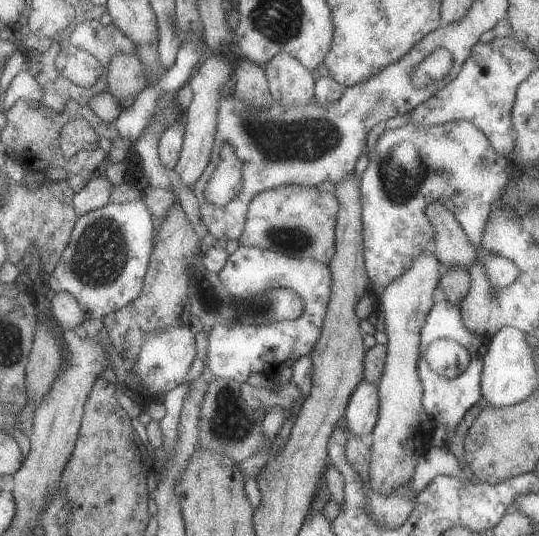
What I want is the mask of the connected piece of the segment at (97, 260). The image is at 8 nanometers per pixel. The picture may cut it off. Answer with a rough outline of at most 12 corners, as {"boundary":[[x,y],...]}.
{"boundary":[[137,195],[77,216],[50,294],[89,320],[141,293],[154,235]]}

